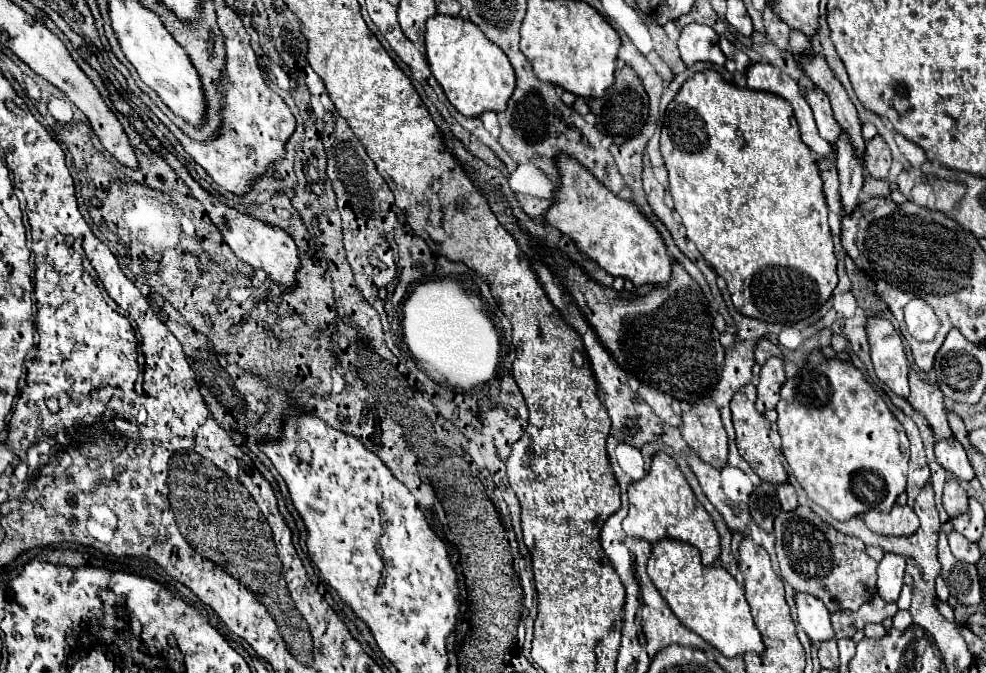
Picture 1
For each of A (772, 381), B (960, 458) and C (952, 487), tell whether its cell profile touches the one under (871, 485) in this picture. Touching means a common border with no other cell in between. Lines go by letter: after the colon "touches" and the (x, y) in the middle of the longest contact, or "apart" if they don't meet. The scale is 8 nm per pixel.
A: touches (778, 394)
B: apart
C: apart

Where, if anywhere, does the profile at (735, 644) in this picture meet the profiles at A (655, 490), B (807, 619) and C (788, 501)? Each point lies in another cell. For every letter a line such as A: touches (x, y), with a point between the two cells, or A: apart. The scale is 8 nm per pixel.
A: touches (689, 544)
B: apart
C: apart

